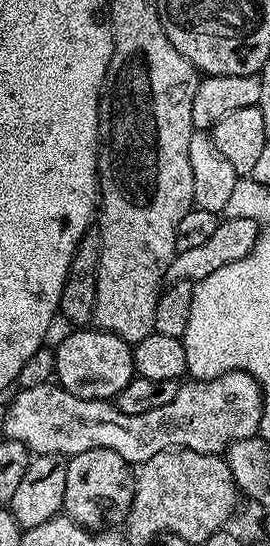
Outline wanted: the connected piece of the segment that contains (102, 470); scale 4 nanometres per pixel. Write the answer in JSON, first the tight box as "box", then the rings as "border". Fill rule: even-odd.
{"box":[64,449,135,527],"border":[[[106,449],[76,453],[68,462],[64,507],[68,517],[86,527],[113,527],[116,521],[124,522],[133,499],[135,473],[130,462]]]}

